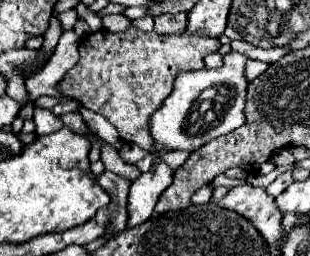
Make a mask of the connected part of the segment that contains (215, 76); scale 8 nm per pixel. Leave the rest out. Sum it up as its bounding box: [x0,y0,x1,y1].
[150,51,246,153]

